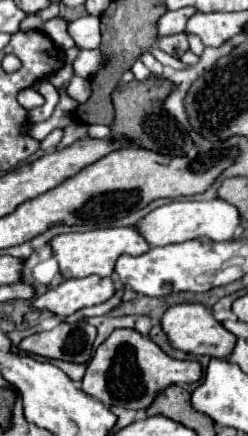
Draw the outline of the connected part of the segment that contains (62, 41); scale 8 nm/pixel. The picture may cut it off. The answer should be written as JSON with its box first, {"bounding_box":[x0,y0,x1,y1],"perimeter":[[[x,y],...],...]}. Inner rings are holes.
{"bounding_box":[43,16,75,50],"perimeter":[[[55,16],[55,18],[47,20],[47,22],[43,22],[43,32],[45,32],[59,48],[63,48],[63,50],[69,50],[69,48],[75,46],[73,38],[71,38],[69,32],[67,32],[67,20],[61,18],[61,16]]]}

